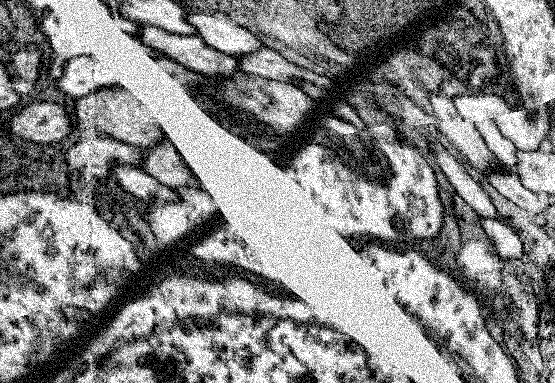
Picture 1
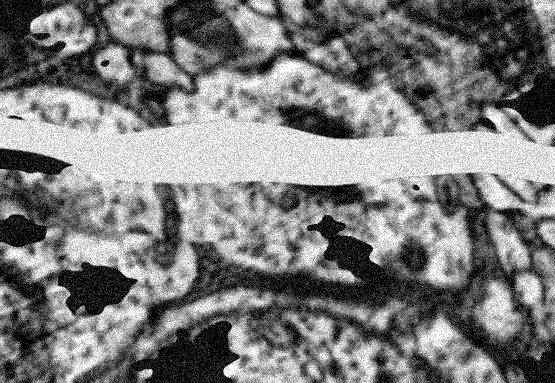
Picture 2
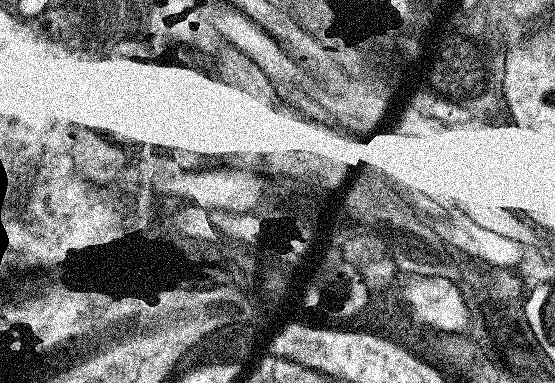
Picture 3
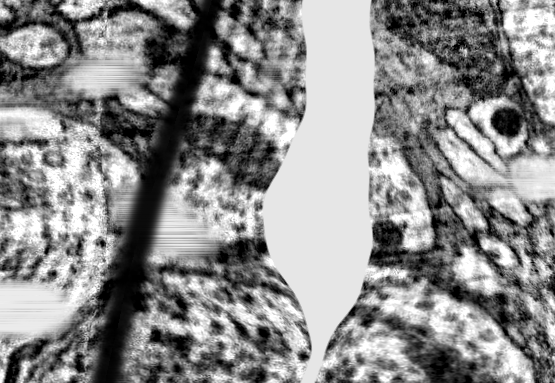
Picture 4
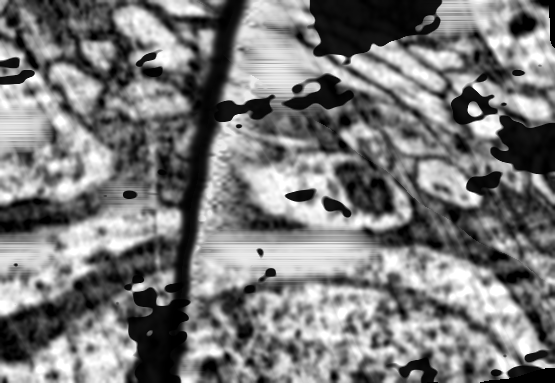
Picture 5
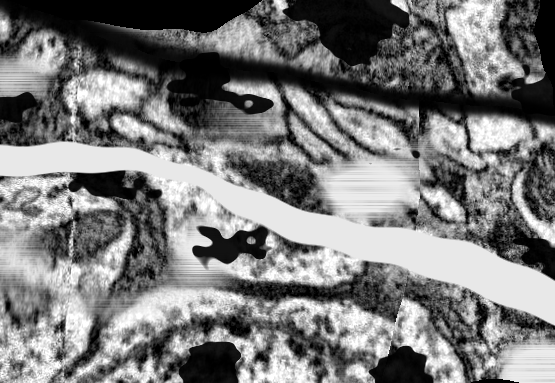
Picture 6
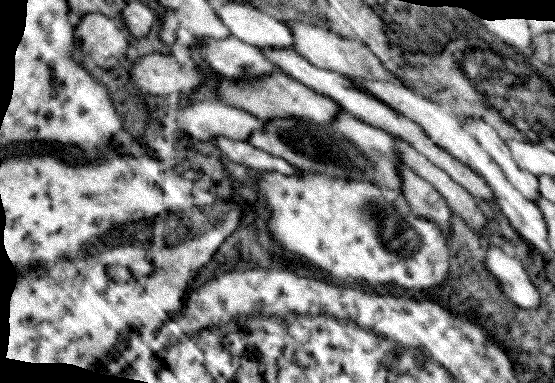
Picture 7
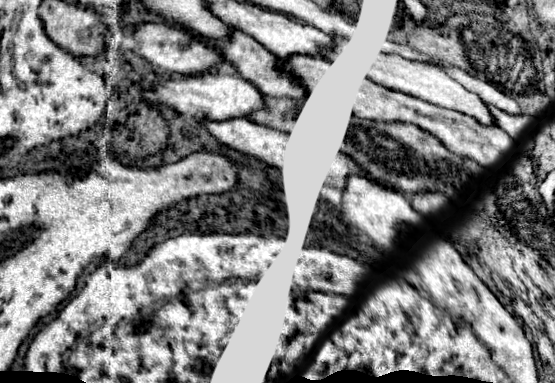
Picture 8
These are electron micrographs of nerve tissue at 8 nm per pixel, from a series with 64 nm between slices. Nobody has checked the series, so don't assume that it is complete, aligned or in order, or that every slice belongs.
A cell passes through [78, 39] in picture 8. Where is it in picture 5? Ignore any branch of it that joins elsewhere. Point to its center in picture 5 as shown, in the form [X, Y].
[81, 89]

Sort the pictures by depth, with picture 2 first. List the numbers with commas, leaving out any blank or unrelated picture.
2, 4, 1, 6, 7, 5, 3, 8

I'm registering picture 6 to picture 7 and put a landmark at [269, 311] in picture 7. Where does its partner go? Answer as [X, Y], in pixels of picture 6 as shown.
[185, 321]

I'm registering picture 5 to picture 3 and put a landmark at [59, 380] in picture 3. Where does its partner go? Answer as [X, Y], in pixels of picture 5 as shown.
[87, 320]

